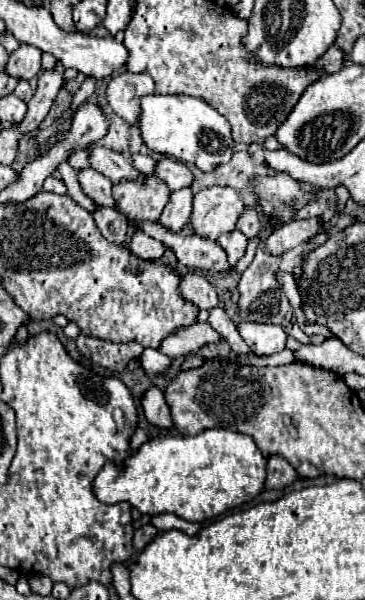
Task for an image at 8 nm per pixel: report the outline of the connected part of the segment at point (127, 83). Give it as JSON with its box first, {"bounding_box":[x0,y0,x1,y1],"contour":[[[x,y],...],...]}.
{"bounding_box":[106,72,154,124],"contour":[[[122,72],[112,76],[106,86],[110,110],[128,124],[138,124],[138,100],[148,94],[154,94],[154,80],[146,74]]]}

